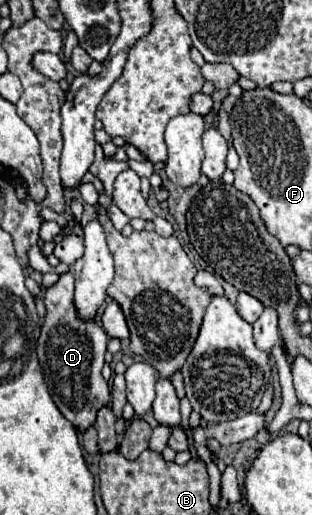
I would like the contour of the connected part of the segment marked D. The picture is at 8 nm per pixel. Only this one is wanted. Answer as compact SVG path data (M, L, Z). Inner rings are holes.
M72 272L60 274L58 282L46 288L44 304L48 314L38 340L38 358L44 380L54 404L64 414L64 418L70 420L80 432L84 432L88 426L94 424L98 410L110 402L110 388L102 378L106 332L94 320L84 322L76 316Z

